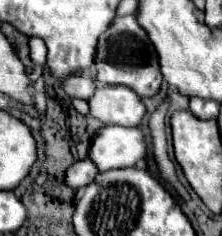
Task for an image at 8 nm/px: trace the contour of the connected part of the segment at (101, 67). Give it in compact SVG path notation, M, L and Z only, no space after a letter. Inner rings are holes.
M119 16L111 22L111 26L99 36L97 54L95 54L97 80L103 84L125 84L133 88L139 96L153 96L159 92L163 76L161 64L157 60L157 52L149 34L137 24L137 16Z

